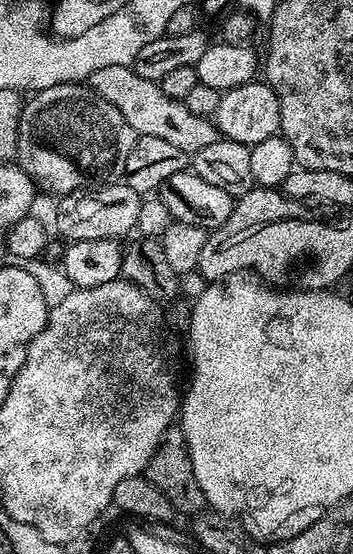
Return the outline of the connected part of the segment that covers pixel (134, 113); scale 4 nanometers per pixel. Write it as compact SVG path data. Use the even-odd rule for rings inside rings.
M106 65L106 69L98 69L88 76L86 83L97 95L106 97L106 101L110 101L122 117L126 117L137 136L162 137L162 141L170 141L170 145L178 145L178 149L186 153L204 149L218 138L215 122L211 118L190 113L183 101L166 97L159 82L138 77L135 66Z

